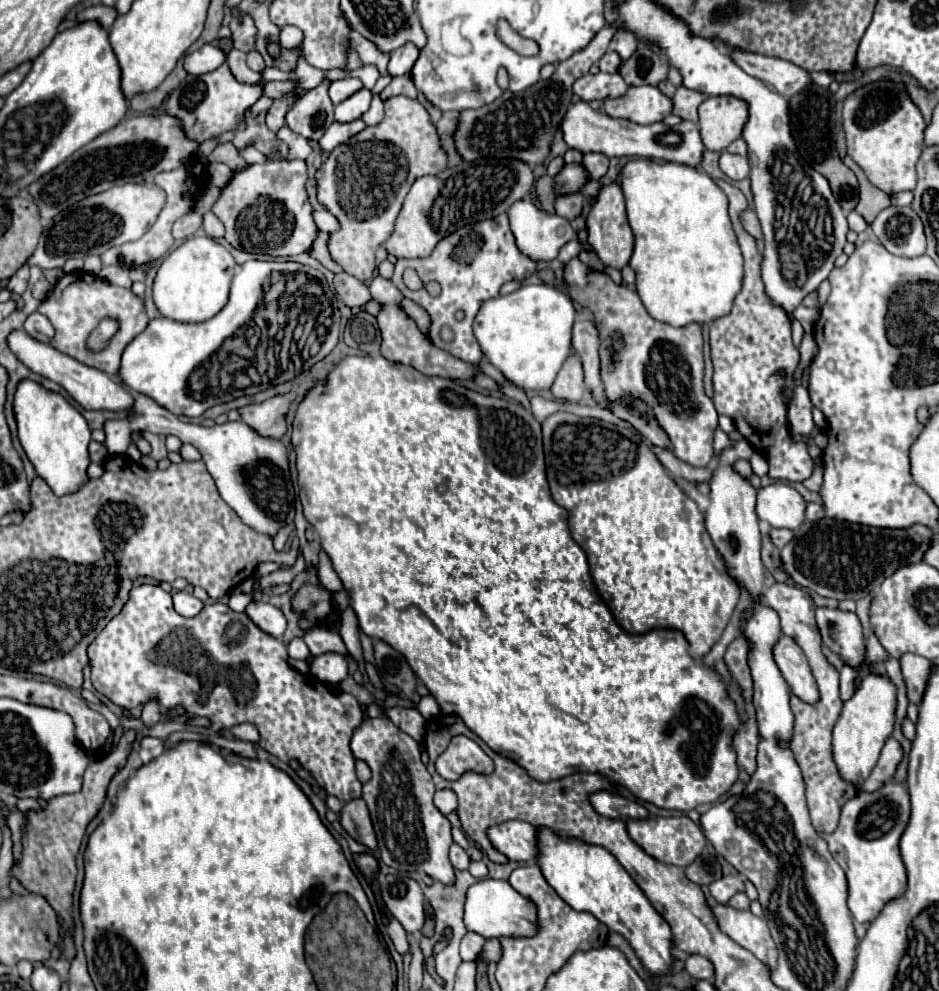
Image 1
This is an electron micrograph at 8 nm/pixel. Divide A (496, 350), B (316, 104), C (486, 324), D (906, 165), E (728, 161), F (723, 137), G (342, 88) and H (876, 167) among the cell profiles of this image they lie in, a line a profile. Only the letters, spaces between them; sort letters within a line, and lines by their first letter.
A C
B
D H
E
F
G

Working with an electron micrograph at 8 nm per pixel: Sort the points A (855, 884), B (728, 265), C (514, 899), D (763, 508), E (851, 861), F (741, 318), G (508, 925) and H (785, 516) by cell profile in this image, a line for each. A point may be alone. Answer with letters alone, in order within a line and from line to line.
A E
B
C G
D H
F

